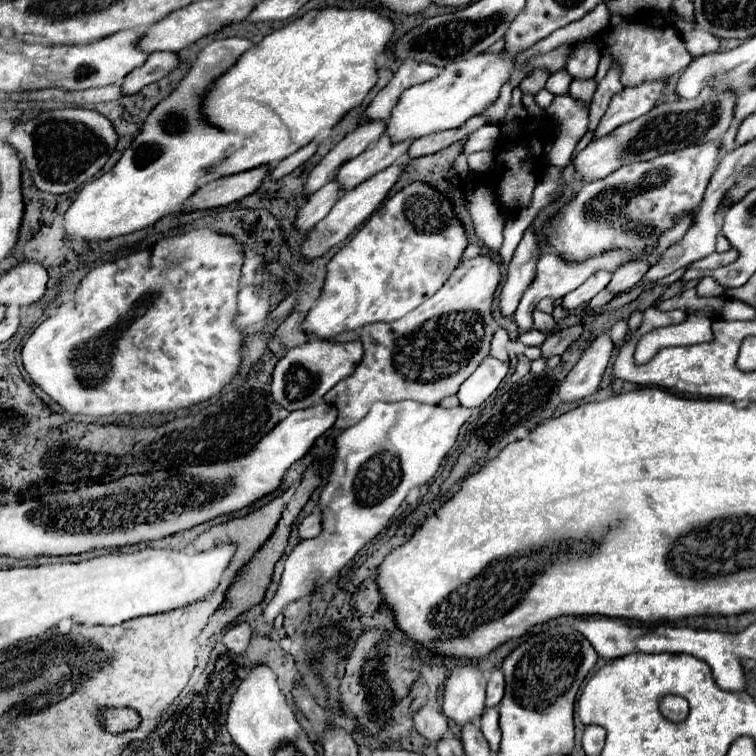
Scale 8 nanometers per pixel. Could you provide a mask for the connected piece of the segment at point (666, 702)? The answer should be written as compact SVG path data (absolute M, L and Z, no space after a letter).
M666 696L662 700L660 710L670 722L682 722L688 716L688 702L680 696Z

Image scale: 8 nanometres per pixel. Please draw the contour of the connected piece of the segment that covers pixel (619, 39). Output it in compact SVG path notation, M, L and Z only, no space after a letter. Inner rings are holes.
M626 20L616 30L604 30L600 34L604 48L610 50L614 62L622 64L622 84L640 84L642 80L658 80L662 76L672 76L690 64L692 56L686 50L680 34L672 26L662 28L646 28L646 24L638 20Z

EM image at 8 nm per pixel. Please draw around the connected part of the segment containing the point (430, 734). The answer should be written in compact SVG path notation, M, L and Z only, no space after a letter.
M430 704L416 710L412 720L414 720L414 726L418 726L418 732L432 742L440 740L444 736L444 732L448 730L448 724L446 724L448 718L444 716L444 712Z

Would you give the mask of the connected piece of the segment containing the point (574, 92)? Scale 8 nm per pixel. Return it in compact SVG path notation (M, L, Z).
M588 78L588 80L572 80L572 84L570 84L570 96L572 98L578 98L578 100L586 100L586 102L592 100L594 90L596 90L594 78Z

